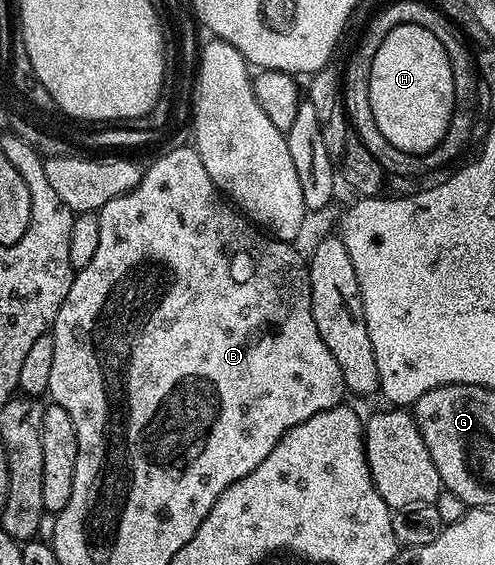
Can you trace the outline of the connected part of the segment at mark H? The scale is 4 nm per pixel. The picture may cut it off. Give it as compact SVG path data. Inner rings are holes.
M398 26L397 30L389 30L389 34L385 34L385 42L381 42L381 46L377 46L377 54L373 54L369 74L369 106L373 106L377 130L381 130L381 134L385 134L397 150L405 150L411 156L424 156L438 148L457 111L453 70L450 69L449 54L439 39L429 30L423 31L423 28Z

